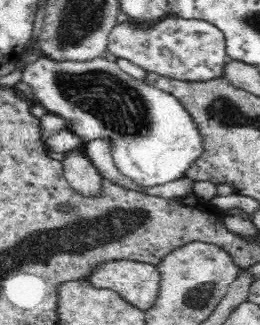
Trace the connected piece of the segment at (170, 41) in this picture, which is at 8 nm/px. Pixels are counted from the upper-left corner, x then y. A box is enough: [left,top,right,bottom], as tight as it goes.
[107,16,230,81]

